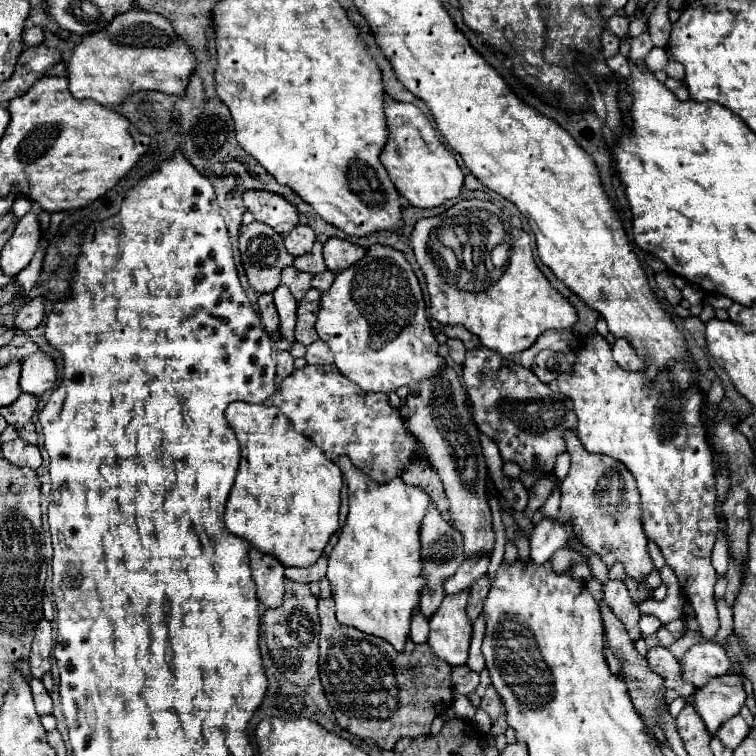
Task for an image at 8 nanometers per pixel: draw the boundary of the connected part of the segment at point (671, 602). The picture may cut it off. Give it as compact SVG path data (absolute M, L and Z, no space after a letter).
M665 566L659 574L663 578L663 584L667 586L667 598L663 602L653 602L653 606L639 606L639 612L657 616L663 624L667 624L671 620L681 618L685 594L681 592L681 584L669 566Z

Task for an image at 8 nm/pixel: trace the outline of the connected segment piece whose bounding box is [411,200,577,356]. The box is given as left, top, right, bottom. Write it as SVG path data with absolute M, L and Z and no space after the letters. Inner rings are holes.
M465 200L451 206L447 212L423 218L415 224L411 244L421 266L427 290L431 298L431 316L439 324L461 324L469 332L473 332L485 348L499 352L501 356L511 356L521 350L527 350L535 344L535 340L547 330L569 330L577 322L575 308L549 284L543 272L537 268L533 254L531 254L531 240L529 234L523 230L509 230L511 234L511 248L505 244L505 236L501 232L489 232L483 226L483 204L479 200ZM497 268L499 274L493 276L489 272Z

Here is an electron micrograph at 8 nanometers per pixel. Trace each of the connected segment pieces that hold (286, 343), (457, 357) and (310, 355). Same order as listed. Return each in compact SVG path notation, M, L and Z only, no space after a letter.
M279 284L279 288L273 290L273 298L275 298L275 306L279 312L279 334L281 340L277 344L280 351L289 351L295 339L295 314L297 314L297 302L293 298L293 294L289 292L289 288L285 288L285 284Z
M449 338L447 340L447 346L449 346L449 356L457 362L457 364L463 364L463 360L465 360L465 346L463 346L463 342L461 340L453 340L453 338Z
M323 340L313 342L311 346L307 346L307 356L305 356L307 364L311 366L325 366L325 364L333 364L333 352L329 350L329 346Z

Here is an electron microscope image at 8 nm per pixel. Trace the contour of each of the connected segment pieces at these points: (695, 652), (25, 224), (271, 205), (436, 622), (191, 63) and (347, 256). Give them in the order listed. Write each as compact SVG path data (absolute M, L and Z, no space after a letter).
M701 640L699 644L691 646L685 656L681 658L683 680L693 686L703 686L713 676L727 674L731 662L725 650L713 640Z
M27 212L1 250L1 270L5 276L17 276L33 258L41 240L41 226L35 212Z
M247 190L243 194L243 202L257 222L271 226L277 234L289 234L291 228L299 224L299 214L295 206L289 204L279 194L263 190Z
M469 588L445 596L441 608L429 622L429 646L433 654L451 666L467 662L467 652L471 644L471 620L467 618L467 598Z
M145 10L119 14L105 30L83 36L69 60L69 92L73 98L89 98L101 106L119 106L133 92L157 90L183 96L197 66L193 50L169 26L165 16Z
M329 238L323 246L323 258L325 258L327 270L331 270L333 274L339 274L345 268L353 266L357 260L361 260L361 256L365 256L363 248L341 238Z

